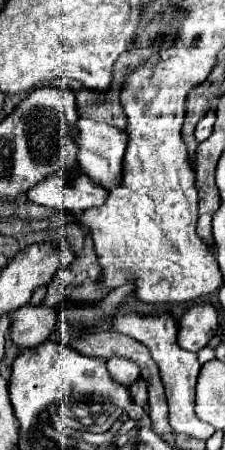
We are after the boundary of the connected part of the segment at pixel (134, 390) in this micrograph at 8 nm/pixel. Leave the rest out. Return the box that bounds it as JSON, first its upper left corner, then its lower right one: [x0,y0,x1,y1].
[129,377,147,405]

